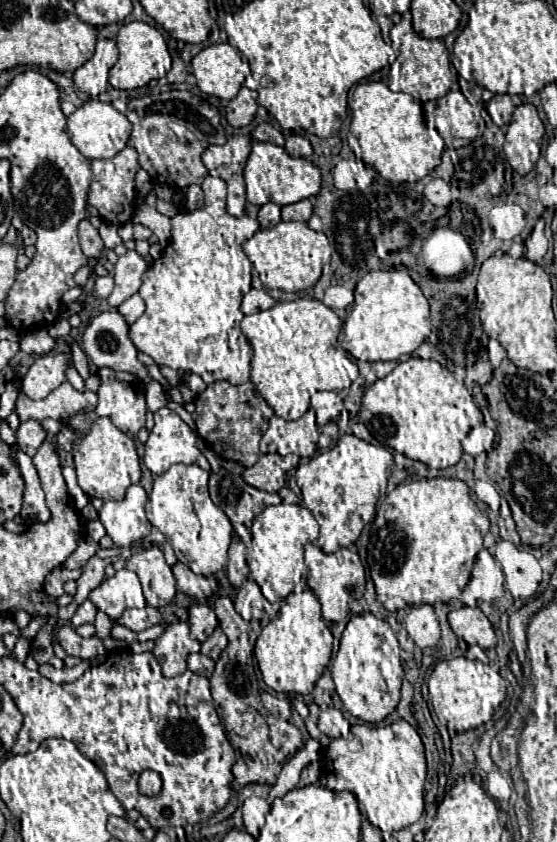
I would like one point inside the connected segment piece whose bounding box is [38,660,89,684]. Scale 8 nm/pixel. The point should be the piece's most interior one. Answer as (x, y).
(58, 676)

